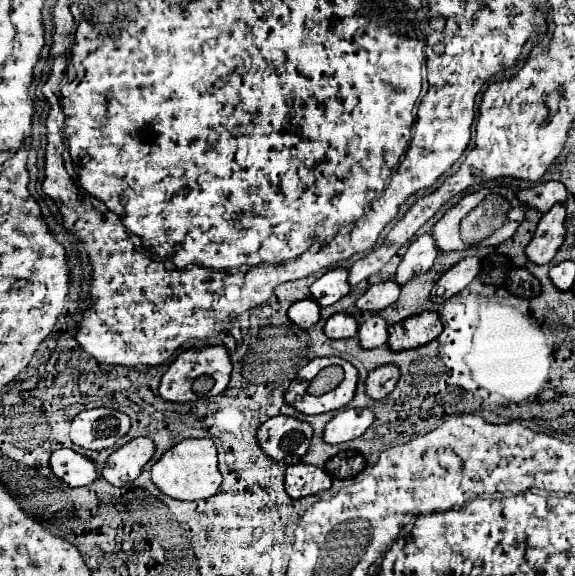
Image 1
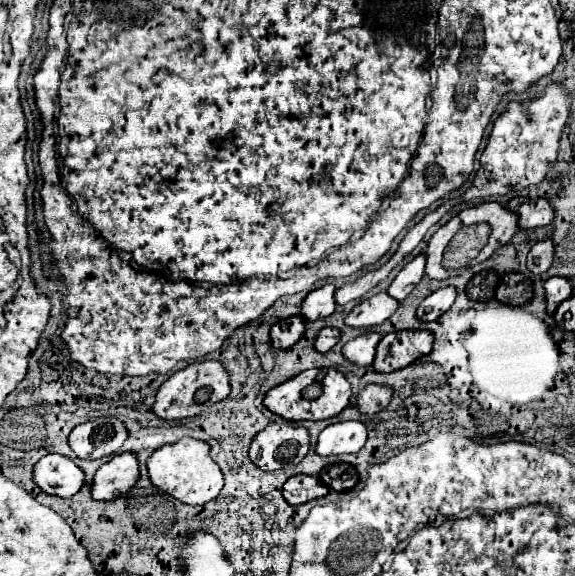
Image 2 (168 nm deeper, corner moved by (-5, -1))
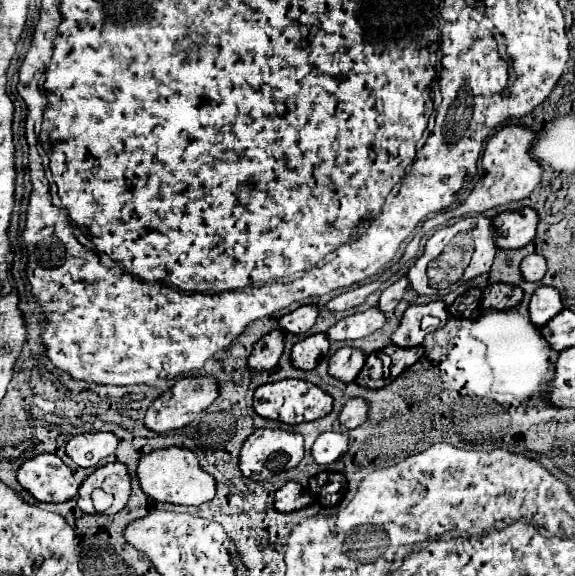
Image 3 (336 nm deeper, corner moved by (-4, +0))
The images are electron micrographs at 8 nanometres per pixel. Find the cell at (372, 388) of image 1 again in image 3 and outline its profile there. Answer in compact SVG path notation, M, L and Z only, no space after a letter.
M352 397L346 401L342 413L340 413L340 421L342 425L346 425L348 429L356 429L358 425L362 425L368 419L368 401L362 397Z

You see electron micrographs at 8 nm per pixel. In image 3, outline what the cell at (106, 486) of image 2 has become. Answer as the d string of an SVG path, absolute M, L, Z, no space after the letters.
M112 461L112 463L106 463L106 465L98 467L92 475L88 475L84 479L84 483L80 485L80 491L78 491L78 507L84 513L94 513L90 493L98 487L114 495L114 505L106 511L106 515L118 513L128 503L128 497L130 497L128 467L120 461Z

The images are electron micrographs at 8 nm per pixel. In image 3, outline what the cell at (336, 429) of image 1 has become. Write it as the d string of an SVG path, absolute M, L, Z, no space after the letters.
M326 431L322 433L314 445L312 445L312 457L316 463L332 463L340 459L338 455L346 455L346 449L350 447L348 433L342 431Z

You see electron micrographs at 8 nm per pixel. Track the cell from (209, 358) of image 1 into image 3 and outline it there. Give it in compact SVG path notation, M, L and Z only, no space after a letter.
M180 377L170 389L166 389L158 399L152 401L152 405L146 411L144 423L148 429L152 429L156 433L180 429L180 427L188 425L190 421L194 421L200 411L204 411L208 405L212 405L218 399L218 395L220 395L220 387L214 377Z

